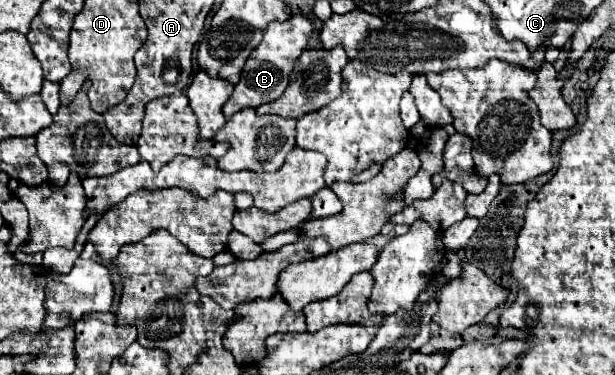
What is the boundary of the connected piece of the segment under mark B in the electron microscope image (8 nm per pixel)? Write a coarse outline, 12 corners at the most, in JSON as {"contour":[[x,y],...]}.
{"contour":[[311,20],[271,22],[225,118],[277,100],[313,34]]}

